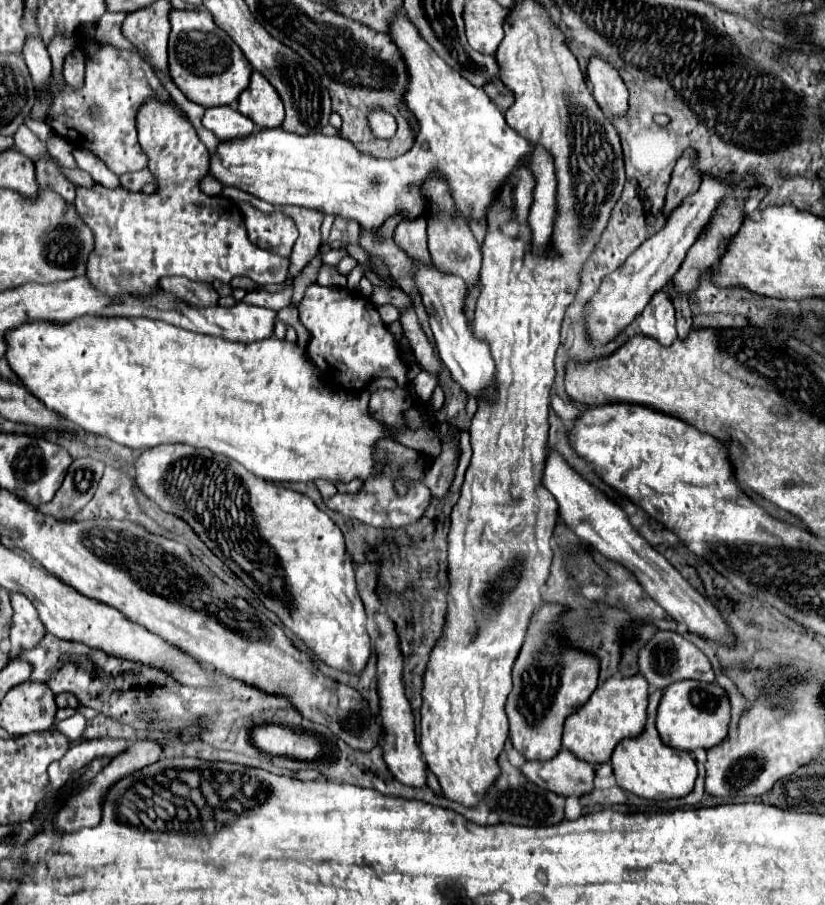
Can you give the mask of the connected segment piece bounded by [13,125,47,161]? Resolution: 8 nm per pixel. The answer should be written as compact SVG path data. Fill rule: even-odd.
M21 125L17 129L17 133L13 135L13 141L15 141L15 147L33 161L39 159L39 155L47 155L45 143L39 141L39 137L27 125Z

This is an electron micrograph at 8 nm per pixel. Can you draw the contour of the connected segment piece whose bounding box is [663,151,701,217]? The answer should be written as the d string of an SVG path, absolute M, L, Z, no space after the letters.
M685 151L685 155L679 159L679 163L673 169L671 183L667 187L667 197L663 205L663 215L669 217L673 209L681 205L681 201L689 195L693 195L701 185L701 177L695 171L695 153Z

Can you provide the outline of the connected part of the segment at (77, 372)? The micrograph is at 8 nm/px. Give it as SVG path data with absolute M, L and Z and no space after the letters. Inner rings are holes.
M81 315L69 323L49 323L49 321L33 321L25 323L21 327L9 329L5 333L5 345L7 353L5 359L11 367L11 371L19 377L21 385L35 395L47 409L55 411L59 417L63 417L67 423L71 423L77 429L83 429L87 433L95 435L107 435L111 441L129 447L140 449L142 447L153 447L161 443L189 443L195 447L207 447L217 455L227 455L241 463L247 471L253 475L267 479L267 481L315 481L315 479L329 479L329 481L351 481L353 477L361 477L363 481L373 471L373 451L375 441L389 437L389 427L375 421L369 411L369 391L363 389L359 393L345 393L335 391L331 387L325 387L317 367L307 359L305 349L301 349L297 343L279 341L275 337L253 341L253 343L233 343L223 337L211 337L211 335L199 335L181 327L175 327L171 323L159 321L159 319L137 319L137 317L93 317L93 315Z

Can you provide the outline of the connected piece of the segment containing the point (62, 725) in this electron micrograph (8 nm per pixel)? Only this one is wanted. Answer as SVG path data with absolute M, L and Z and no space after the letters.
M77 711L73 717L69 717L65 721L57 721L55 727L59 731L63 731L71 741L79 741L81 735L83 735L83 731L85 731L85 717Z

